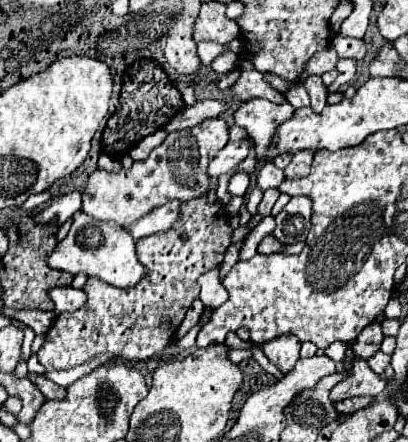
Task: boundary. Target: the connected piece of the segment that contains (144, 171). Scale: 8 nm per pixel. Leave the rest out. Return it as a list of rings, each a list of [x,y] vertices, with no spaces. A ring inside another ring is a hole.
[[[224,118],[206,120],[194,128],[168,134],[164,144],[154,148],[144,162],[134,162],[130,170],[106,172],[96,170],[88,178],[88,186],[82,194],[82,212],[94,220],[116,222],[120,228],[128,230],[140,216],[152,212],[168,200],[188,202],[206,196],[212,188],[212,178],[208,176],[208,164],[216,152],[228,144],[228,130]]]

